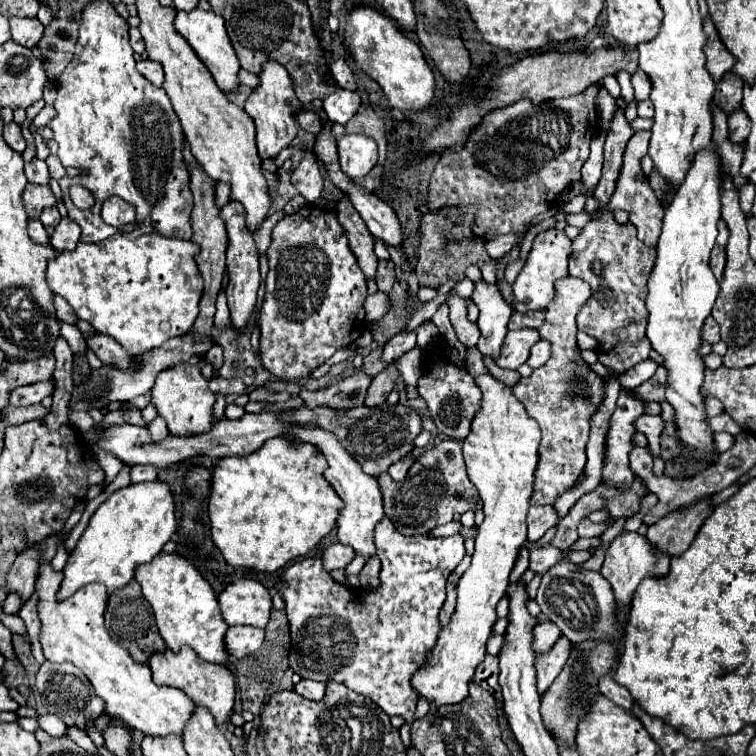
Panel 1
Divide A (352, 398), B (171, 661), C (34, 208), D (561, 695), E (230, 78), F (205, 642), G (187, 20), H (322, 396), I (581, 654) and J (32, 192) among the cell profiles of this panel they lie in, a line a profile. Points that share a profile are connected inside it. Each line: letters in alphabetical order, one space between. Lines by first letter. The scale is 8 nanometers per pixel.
A H
B
C J
D I
E G
F

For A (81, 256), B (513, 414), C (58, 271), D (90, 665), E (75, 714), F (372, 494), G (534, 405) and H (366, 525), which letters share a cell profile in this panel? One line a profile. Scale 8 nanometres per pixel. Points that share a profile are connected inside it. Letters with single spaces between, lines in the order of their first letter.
A C
B
D
E
F H
G

